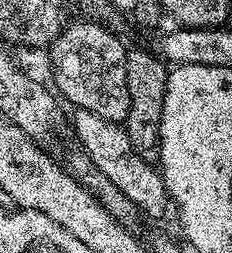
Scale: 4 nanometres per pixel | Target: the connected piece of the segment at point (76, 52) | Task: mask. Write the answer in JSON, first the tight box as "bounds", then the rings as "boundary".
{"bounds":[52,20,131,123],"boundary":[[[97,20],[84,21],[70,21],[52,44],[53,66],[57,69],[56,89],[64,101],[66,98],[70,102],[70,107],[95,112],[95,116],[103,116],[103,120],[124,123],[131,108],[125,67],[127,46],[109,31],[108,25]]]}

